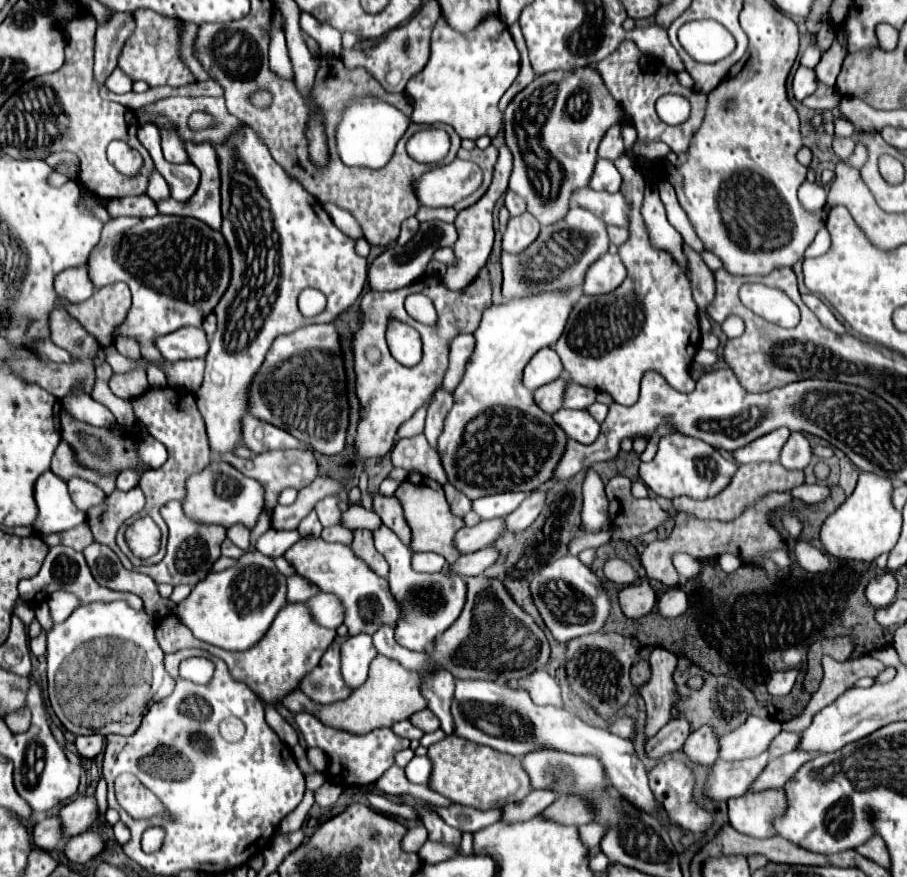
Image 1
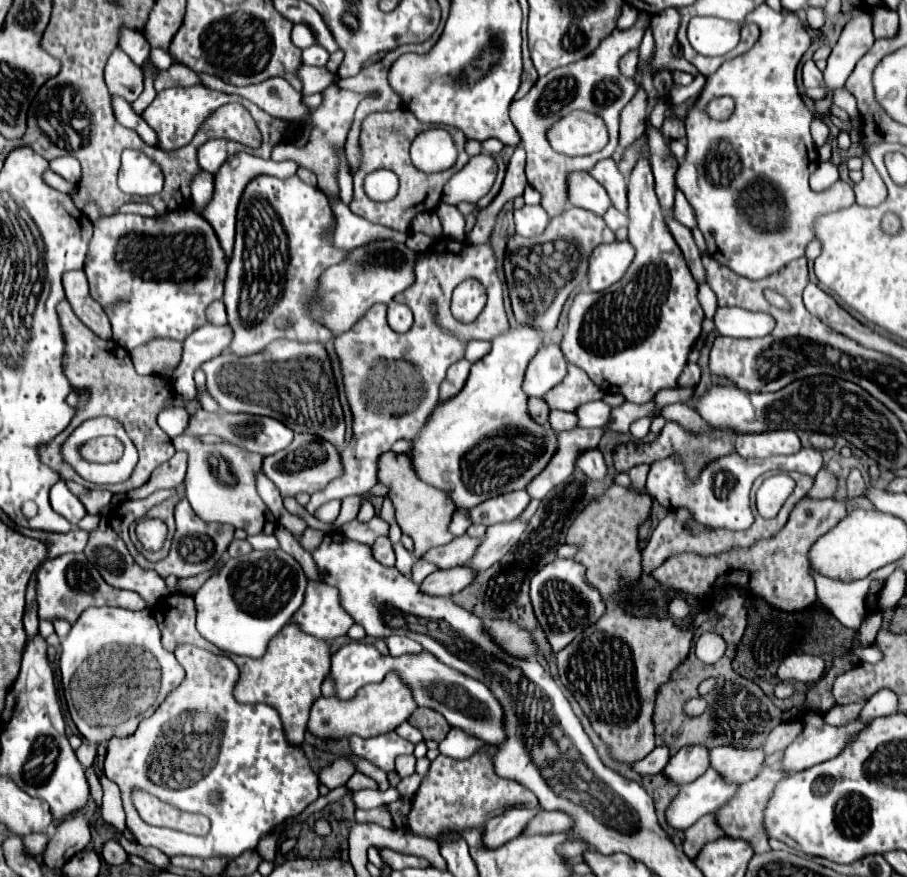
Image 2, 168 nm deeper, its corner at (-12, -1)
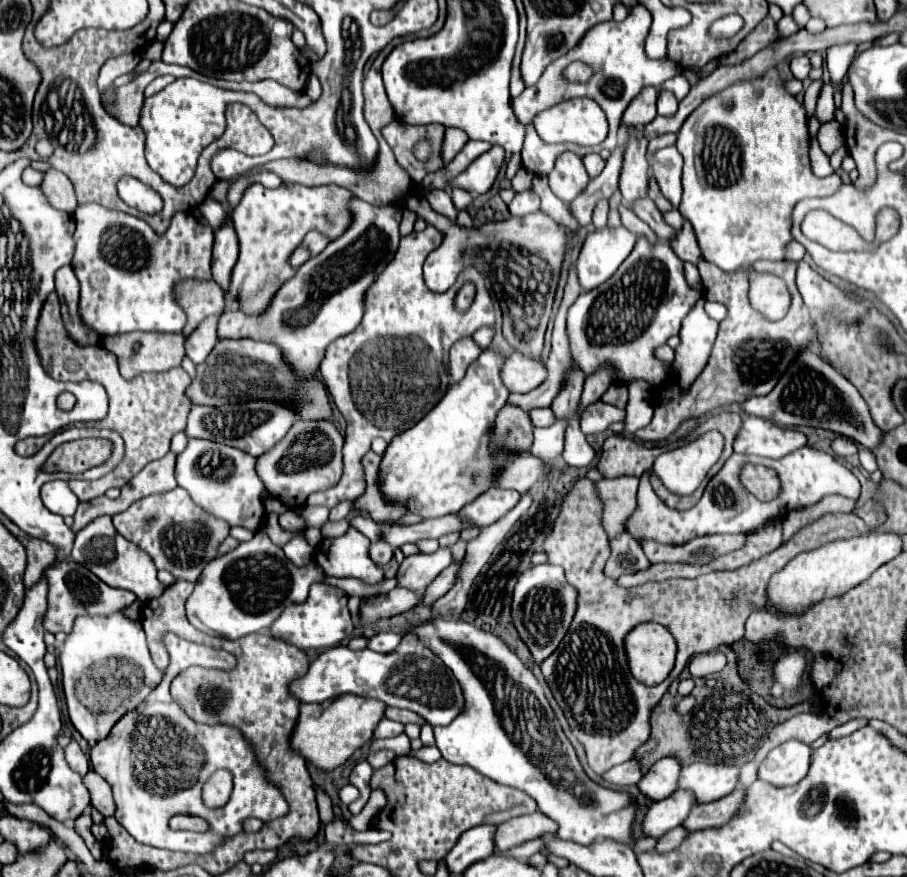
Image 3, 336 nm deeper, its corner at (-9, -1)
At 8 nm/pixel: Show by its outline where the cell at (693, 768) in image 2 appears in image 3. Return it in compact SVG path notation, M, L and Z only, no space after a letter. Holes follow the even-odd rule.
M663 758L639 780L637 788L645 798L653 802L663 800L677 790L679 772L681 772L681 762L677 762L675 758Z

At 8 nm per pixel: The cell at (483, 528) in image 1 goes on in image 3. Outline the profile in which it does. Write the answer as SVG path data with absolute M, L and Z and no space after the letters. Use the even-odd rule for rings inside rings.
M439 548L435 554L415 554L415 556L407 556L403 560L401 568L395 574L397 586L405 586L407 590L425 590L427 584L433 582L449 564L451 564L451 550L449 548Z

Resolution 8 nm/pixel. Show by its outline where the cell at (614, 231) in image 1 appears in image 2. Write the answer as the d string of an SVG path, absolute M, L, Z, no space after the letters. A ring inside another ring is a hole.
M610 208L610 210L604 214L604 220L606 220L606 224L608 224L610 230L618 230L618 228L622 228L622 226L628 226L628 216L622 214L622 212L618 212L616 208Z

